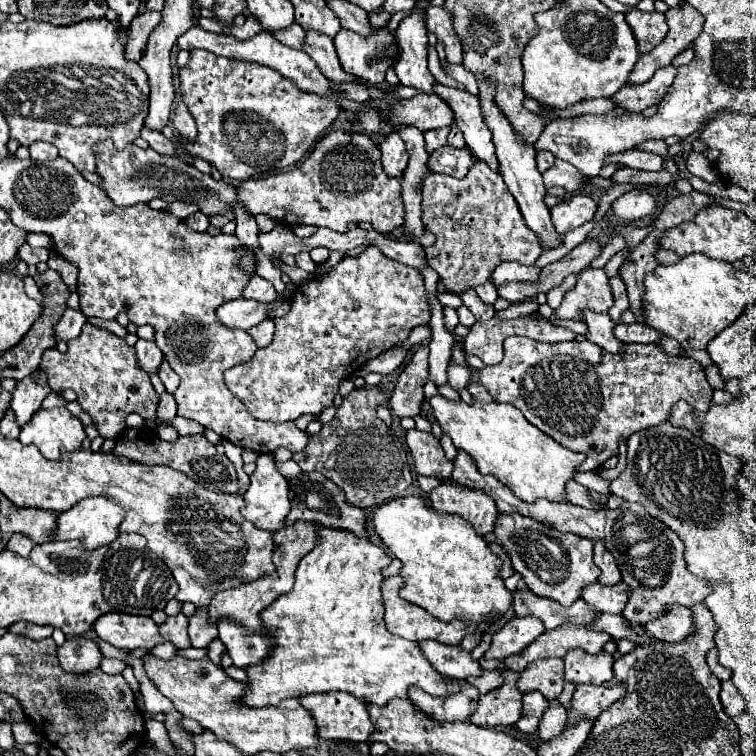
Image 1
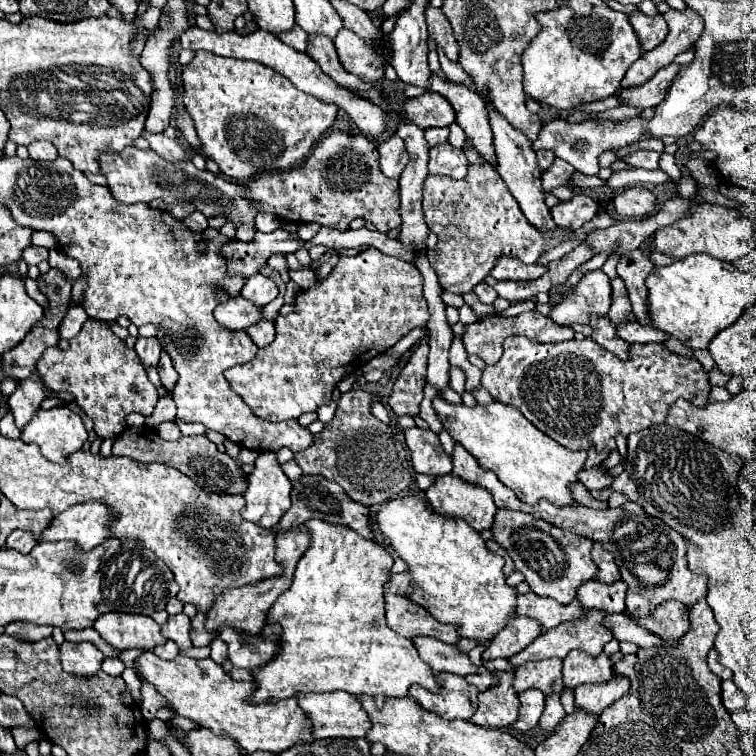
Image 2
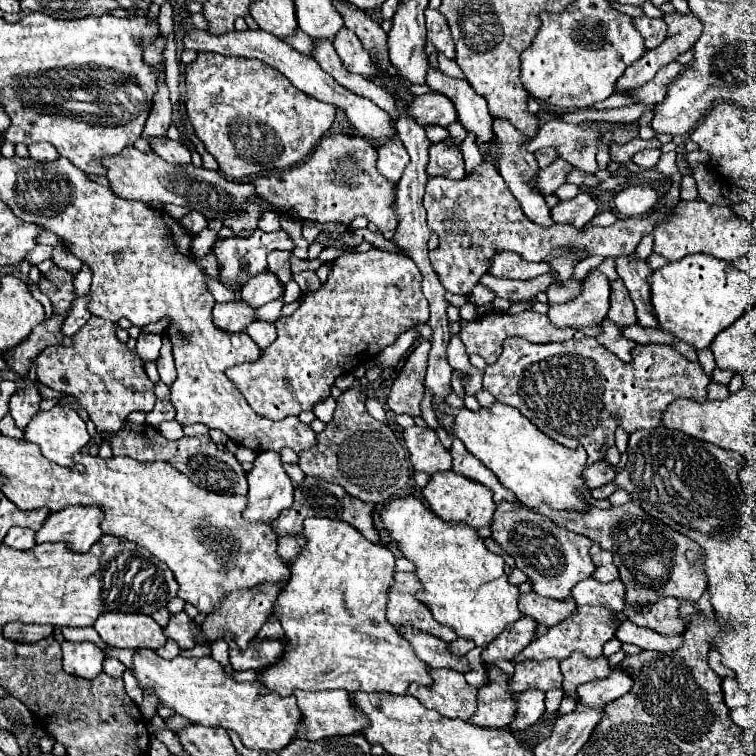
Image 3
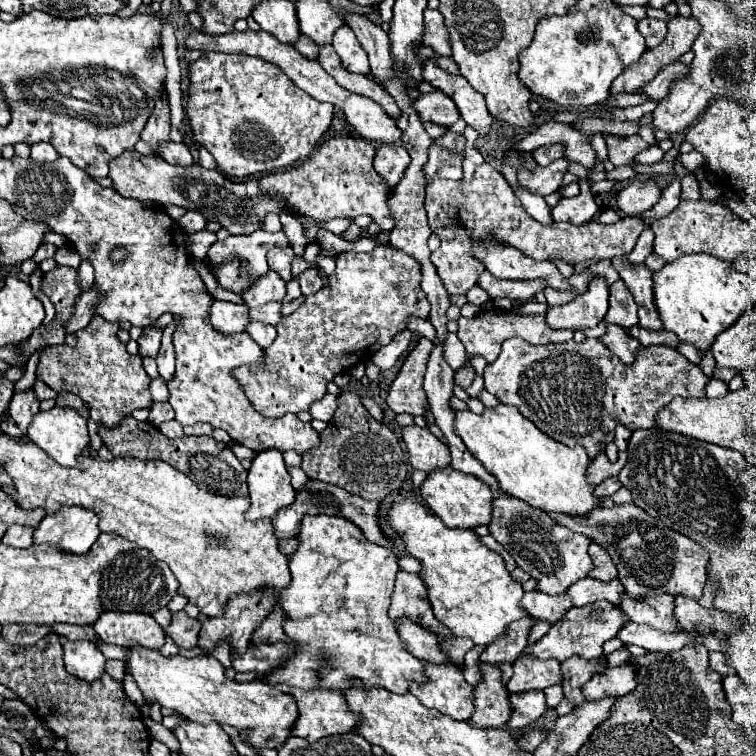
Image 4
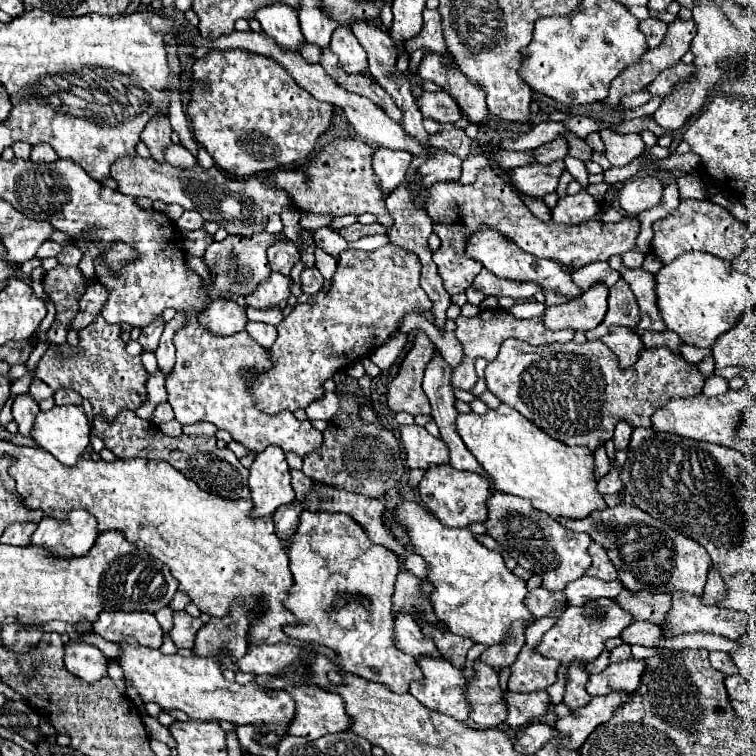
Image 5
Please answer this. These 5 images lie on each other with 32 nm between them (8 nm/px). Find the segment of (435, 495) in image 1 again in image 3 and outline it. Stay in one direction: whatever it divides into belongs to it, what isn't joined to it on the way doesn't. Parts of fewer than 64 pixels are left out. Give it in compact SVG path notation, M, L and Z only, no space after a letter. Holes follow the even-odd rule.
M454 470L432 474L430 482L422 488L422 496L432 508L432 512L450 524L466 524L472 528L480 528L480 526L490 526L492 522L494 514L492 492L488 492L484 484L476 484L474 480L464 480L464 476L456 474Z

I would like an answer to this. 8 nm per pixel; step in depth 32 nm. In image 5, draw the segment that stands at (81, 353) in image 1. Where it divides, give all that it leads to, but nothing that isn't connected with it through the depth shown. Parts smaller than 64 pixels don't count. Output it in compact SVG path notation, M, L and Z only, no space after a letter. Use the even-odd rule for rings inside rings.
M98 316L92 324L80 330L78 346L82 348L82 352L78 356L76 354L64 356L64 358L58 356L58 352L70 352L68 344L48 348L48 352L38 362L38 368L36 368L38 378L46 382L52 390L58 390L60 386L76 390L82 398L92 402L96 414L104 414L110 420L124 408L136 410L146 398L144 384L146 384L148 372L142 366L140 356L126 354L122 340L111 340L121 339L120 333L120 324L110 324L102 316Z

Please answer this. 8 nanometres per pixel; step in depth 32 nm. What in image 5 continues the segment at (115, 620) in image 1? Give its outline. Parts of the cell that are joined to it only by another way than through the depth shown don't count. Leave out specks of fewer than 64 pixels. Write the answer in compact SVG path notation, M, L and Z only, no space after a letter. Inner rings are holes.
M102 612L94 622L94 632L110 642L136 638L142 646L162 646L162 628L150 612Z

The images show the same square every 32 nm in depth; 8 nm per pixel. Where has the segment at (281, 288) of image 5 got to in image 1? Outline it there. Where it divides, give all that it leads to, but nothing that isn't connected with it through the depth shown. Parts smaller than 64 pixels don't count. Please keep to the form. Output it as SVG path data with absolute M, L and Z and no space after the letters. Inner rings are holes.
M254 274L248 282L248 286L244 288L242 296L250 298L250 300L256 300L260 304L270 304L276 298L276 288L272 286L272 282L268 282L268 280L260 278L258 274Z

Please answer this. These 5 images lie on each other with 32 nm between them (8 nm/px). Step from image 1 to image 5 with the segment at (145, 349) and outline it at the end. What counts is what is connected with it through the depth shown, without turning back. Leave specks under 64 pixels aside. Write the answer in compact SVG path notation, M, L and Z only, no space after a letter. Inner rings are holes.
M156 316L156 318L152 320L152 324L144 326L142 332L140 332L138 342L142 344L142 348L154 352L154 350L158 348L158 338L160 338L162 330L164 330L164 320L162 320L162 316Z

